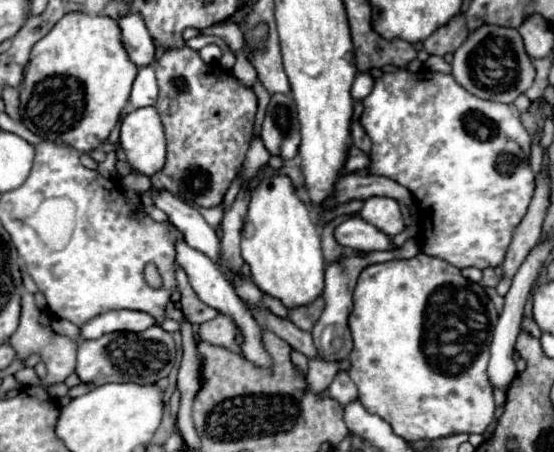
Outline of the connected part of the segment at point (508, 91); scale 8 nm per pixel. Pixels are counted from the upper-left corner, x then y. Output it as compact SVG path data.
M485 24L473 30L467 40L455 50L451 76L455 78L455 82L459 82L459 86L469 90L469 94L477 98L513 104L517 96L525 94L531 88L535 80L535 68L529 54L525 52L523 38L515 28Z

